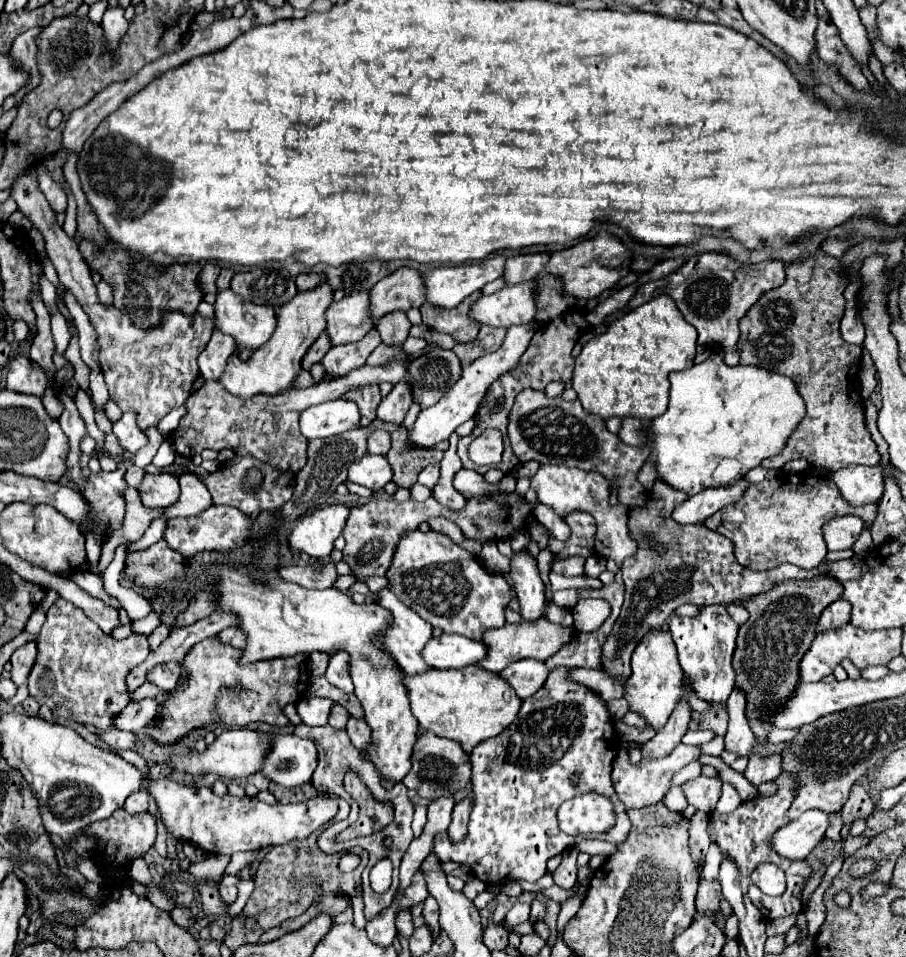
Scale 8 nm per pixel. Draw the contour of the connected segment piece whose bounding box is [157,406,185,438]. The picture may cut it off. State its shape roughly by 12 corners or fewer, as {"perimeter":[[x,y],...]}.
{"perimeter":[[185,406],[167,414],[157,424],[161,436],[167,438],[175,432],[179,420],[185,414]]}

